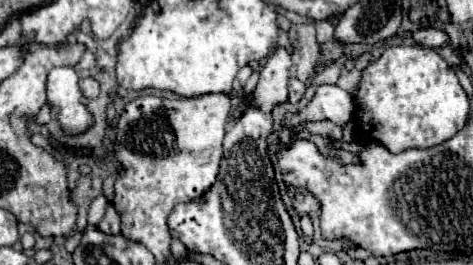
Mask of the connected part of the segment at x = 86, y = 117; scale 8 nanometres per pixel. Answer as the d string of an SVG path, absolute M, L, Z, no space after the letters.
M56 66L48 72L48 102L56 108L56 120L68 134L80 134L92 124L92 114L78 88L78 74L70 66Z

